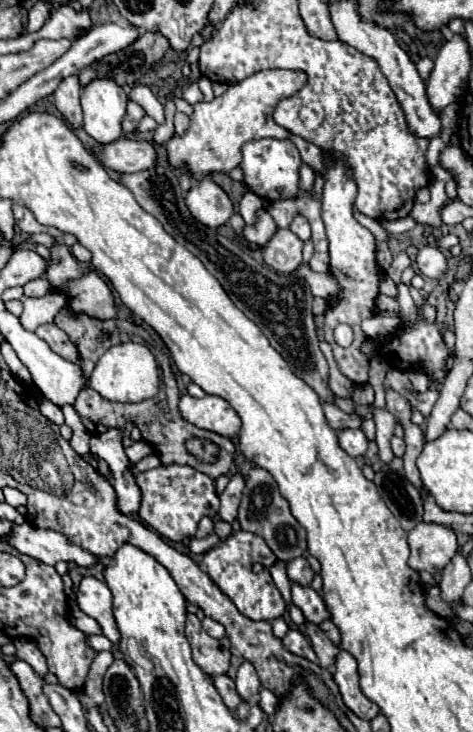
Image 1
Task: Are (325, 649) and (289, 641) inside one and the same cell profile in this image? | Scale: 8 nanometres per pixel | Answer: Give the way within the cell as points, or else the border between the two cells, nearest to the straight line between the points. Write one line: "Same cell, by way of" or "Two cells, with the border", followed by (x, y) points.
Two cells, with the border (303, 631), (305, 636), (307, 636), (307, 638), (310, 640), (312, 647), (314, 648), (315, 654), (317, 655), (318, 663)

